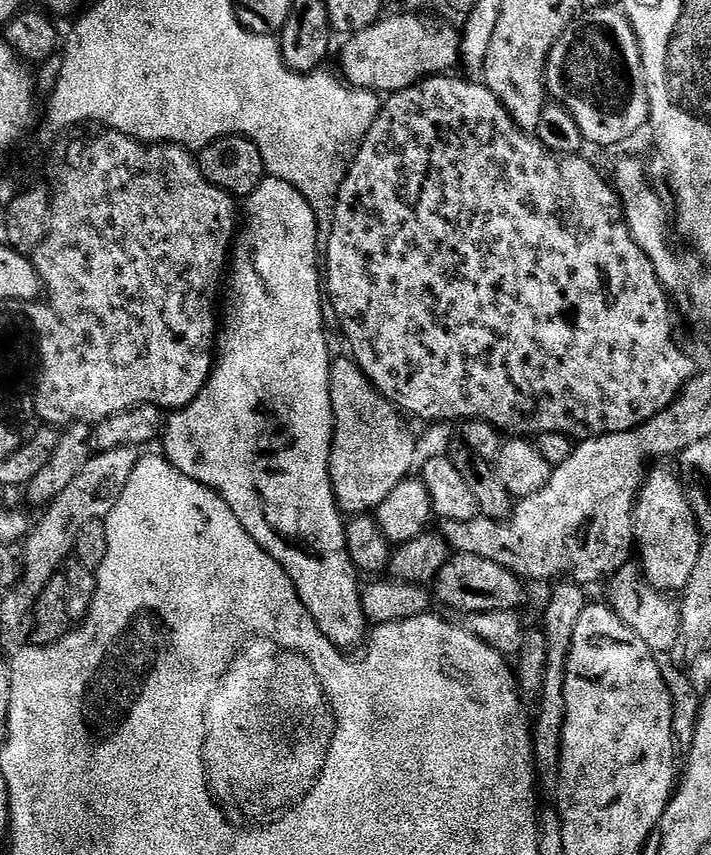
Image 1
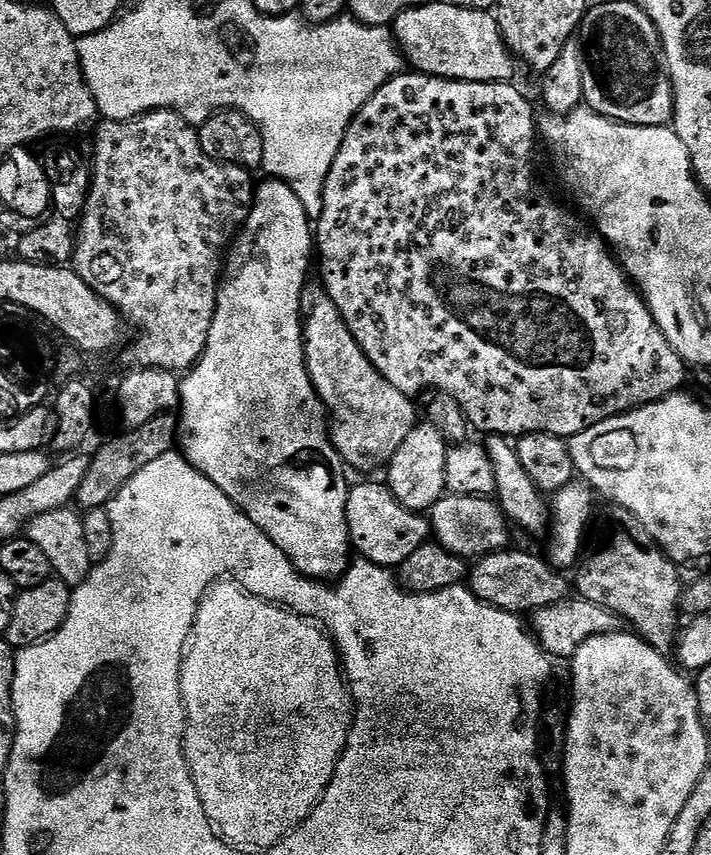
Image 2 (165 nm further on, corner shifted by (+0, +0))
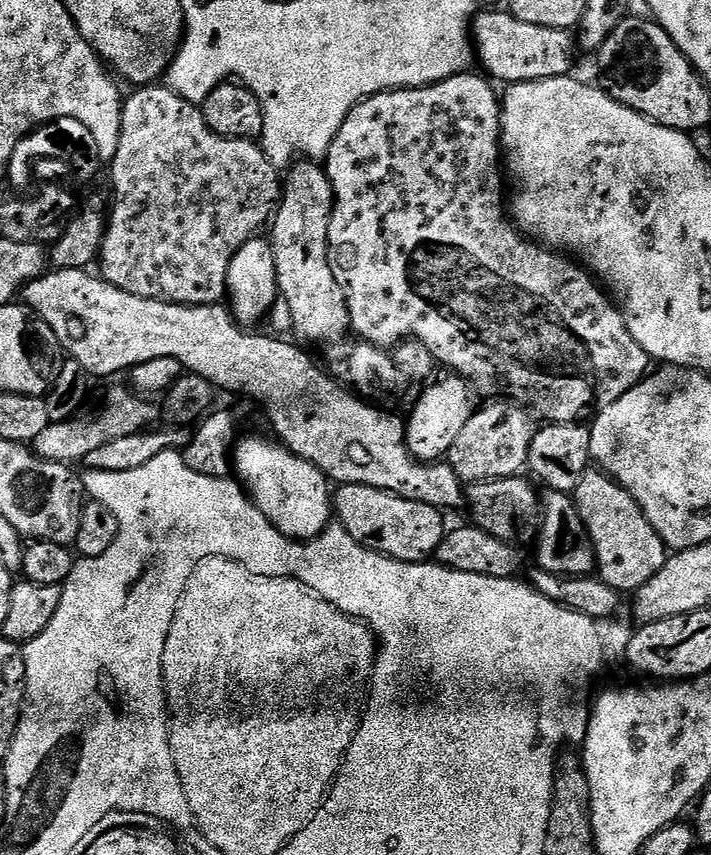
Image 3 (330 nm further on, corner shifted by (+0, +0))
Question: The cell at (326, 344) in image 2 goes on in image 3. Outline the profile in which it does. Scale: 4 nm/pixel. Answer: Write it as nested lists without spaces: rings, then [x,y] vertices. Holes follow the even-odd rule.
[[[297,162],[287,169],[286,179],[282,184],[282,195],[279,205],[274,213],[274,219],[271,221],[270,229],[272,228],[272,236],[270,235],[272,253],[276,259],[276,286],[279,295],[290,306],[290,314],[292,315],[292,332],[295,339],[309,340],[310,343],[316,344],[319,340],[336,340],[332,342],[340,342],[344,335],[349,335],[352,319],[348,313],[348,303],[346,302],[346,294],[342,294],[342,286],[338,286],[338,282],[334,278],[334,270],[330,270],[330,258],[328,257],[328,235],[330,234],[330,218],[332,217],[332,183],[328,177],[327,171],[323,167],[320,168],[316,162]]]

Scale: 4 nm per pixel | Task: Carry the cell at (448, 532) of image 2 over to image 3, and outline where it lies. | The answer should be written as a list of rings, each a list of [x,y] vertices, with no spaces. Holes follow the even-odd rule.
[[[523,475],[507,476],[501,480],[487,480],[481,484],[469,484],[466,488],[466,509],[471,523],[486,530],[486,534],[494,534],[494,538],[502,538],[502,542],[524,546],[535,541],[540,531],[542,519],[542,496],[532,489],[532,484],[524,480]]]

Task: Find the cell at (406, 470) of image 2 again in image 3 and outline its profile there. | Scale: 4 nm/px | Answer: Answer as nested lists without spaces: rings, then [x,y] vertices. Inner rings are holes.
[[[444,375],[448,376],[431,381],[433,384],[421,394],[412,417],[407,417],[406,420],[404,437],[408,449],[413,458],[421,462],[443,461],[448,455],[450,446],[454,446],[454,442],[458,439],[458,434],[462,434],[466,422],[470,422],[470,418],[478,411],[478,403],[476,404],[478,396],[473,385],[469,384],[463,376]]]

